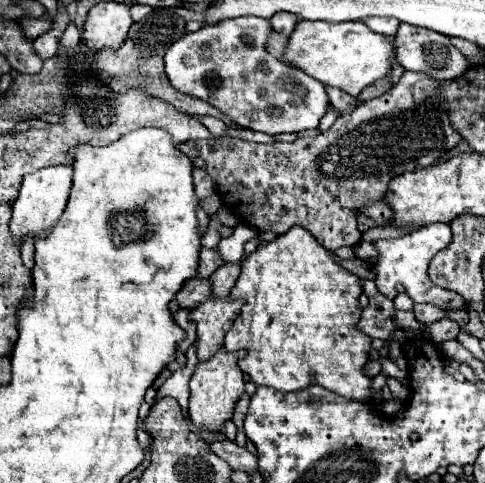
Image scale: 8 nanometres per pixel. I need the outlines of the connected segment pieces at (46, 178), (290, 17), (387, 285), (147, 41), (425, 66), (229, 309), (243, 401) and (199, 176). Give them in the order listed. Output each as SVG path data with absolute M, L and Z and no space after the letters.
M56 164L56 166L48 166L42 168L38 172L32 172L28 176L24 176L22 184L20 184L20 194L18 198L12 202L12 220L10 220L10 230L16 236L18 244L22 242L22 238L26 234L40 234L44 230L48 230L58 216L64 212L68 194L70 194L70 186L72 186L72 166L70 164Z
M278 12L278 14L274 14L270 18L270 22L272 22L272 28L276 32L280 32L284 36L290 36L294 26L296 26L296 22L298 22L298 18L294 14L290 14L290 12Z
M428 224L428 226L422 226L418 230L408 232L406 236L374 242L376 252L378 252L376 262L374 262L374 272L376 272L374 282L378 286L378 292L388 296L388 298L394 298L400 292L404 292L410 298L414 298L414 302L434 304L442 310L464 308L466 306L464 298L458 292L444 290L444 288L432 284L428 278L428 262L436 256L436 252L446 248L450 242L452 242L452 232L450 232L448 224Z
M168 8L152 10L146 18L132 24L126 42L118 50L100 50L100 52L96 52L96 56L90 58L92 72L96 76L100 76L106 84L110 84L110 88L114 92L124 92L126 88L142 86L150 96L162 98L164 102L176 106L180 112L188 112L194 116L222 118L230 128L240 128L234 120L228 120L228 116L218 112L218 108L212 108L212 104L206 104L204 100L196 100L196 96L184 96L182 92L176 92L172 88L172 84L168 84L162 56L172 46L172 42L176 42L180 36L184 36L184 32L186 32L186 20L180 14L176 14L174 10L168 10Z
M400 24L394 36L394 54L404 70L424 72L426 76L432 76L436 80L458 78L468 68L468 58L450 42L448 36L436 34L428 28L416 28L412 24Z
M208 296L204 304L190 310L190 318L198 326L198 358L208 360L212 352L224 342L224 334L230 330L234 318L240 314L244 300L232 300L230 296Z
M244 392L244 396L240 396L240 400L236 402L236 408L234 408L234 416L232 416L232 422L242 428L242 420L246 416L246 410L248 410L248 402L250 402L250 396Z
M196 168L194 170L194 188L196 188L196 194L206 200L210 196L216 194L216 184L212 180L212 176L208 176L208 172L204 172L204 168Z

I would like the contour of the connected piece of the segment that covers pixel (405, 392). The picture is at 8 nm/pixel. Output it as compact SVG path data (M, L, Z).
M393 377L388 378L387 386L389 387L392 395L395 398L398 398L403 404L406 402L406 400L408 400L408 398L410 398L410 394L412 394L408 387L404 386Z

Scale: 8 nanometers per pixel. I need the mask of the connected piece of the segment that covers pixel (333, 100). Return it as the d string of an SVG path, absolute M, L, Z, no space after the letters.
M326 86L326 92L328 92L330 104L334 106L334 110L336 110L338 116L340 114L344 116L344 114L348 114L348 112L352 112L356 108L356 98L350 96L348 92L344 92L340 88L332 88L332 86Z

